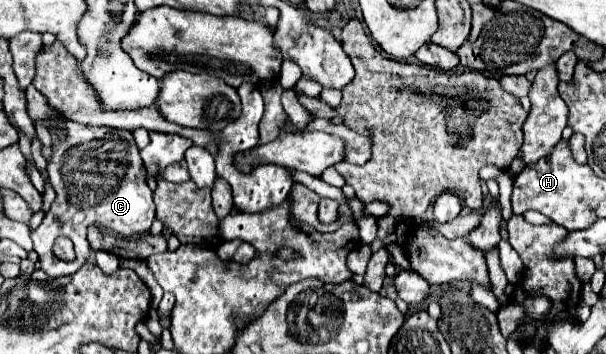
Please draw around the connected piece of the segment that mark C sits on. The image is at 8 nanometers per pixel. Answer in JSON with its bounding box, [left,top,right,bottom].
[31,122,155,280]

